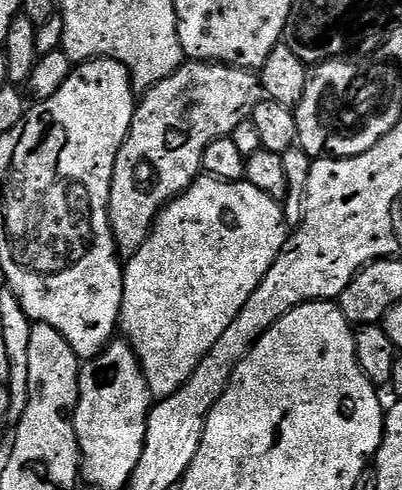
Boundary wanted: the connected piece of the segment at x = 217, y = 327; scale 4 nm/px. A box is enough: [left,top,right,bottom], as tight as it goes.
[120,176,290,399]

